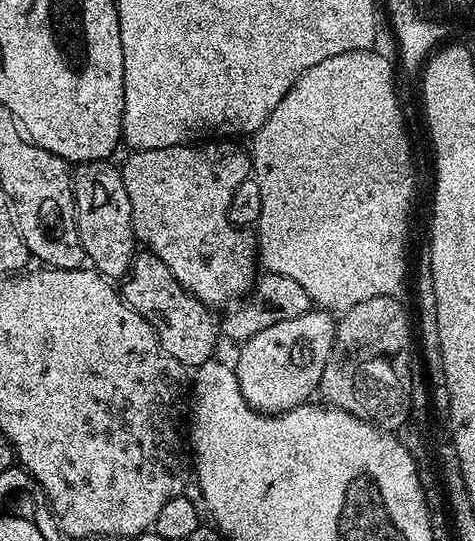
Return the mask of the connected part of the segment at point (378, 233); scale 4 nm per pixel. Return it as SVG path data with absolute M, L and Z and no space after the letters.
M376 49L338 53L338 57L326 57L326 61L318 61L318 65L306 69L306 73L302 73L302 77L298 77L298 81L294 81L294 85L288 90L286 97L282 97L282 101L278 101L274 113L270 113L270 117L267 121L255 131L250 139L250 142L252 142L252 147L250 146L252 175L254 176L255 186L260 192L260 217L258 220L258 228L260 227L260 235L258 234L259 262L262 264L265 272L273 275L281 275L282 277L290 277L290 281L302 285L302 289L306 289L306 293L312 299L313 304L315 304L317 308L323 309L329 313L343 313L362 301L370 301L370 297L399 296L401 294L399 291L403 289L404 282L408 279L408 214L412 211L412 194L416 191L416 175L412 172L412 151L408 148L408 131L404 128L406 118L402 110L402 104L396 96L396 86L393 83L393 78L393 60L391 58L388 60L386 56L379 55L379 53L376 52Z

